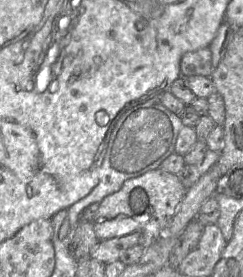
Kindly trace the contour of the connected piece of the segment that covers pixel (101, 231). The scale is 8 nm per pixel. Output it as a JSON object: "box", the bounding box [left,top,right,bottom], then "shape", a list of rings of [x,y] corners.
{"box":[91,168,186,248],"shape":[[[160,168],[150,170],[126,180],[118,191],[103,198],[91,223],[100,240],[139,232],[138,244],[148,248],[164,233],[186,192],[178,175]]]}

